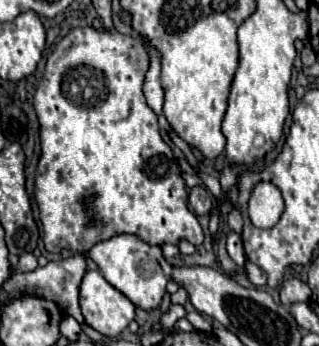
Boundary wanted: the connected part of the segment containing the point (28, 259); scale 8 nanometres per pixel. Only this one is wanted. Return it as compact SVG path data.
M26 252L21 258L21 263L16 265L16 273L26 273L35 270L38 266L37 258L31 252Z

